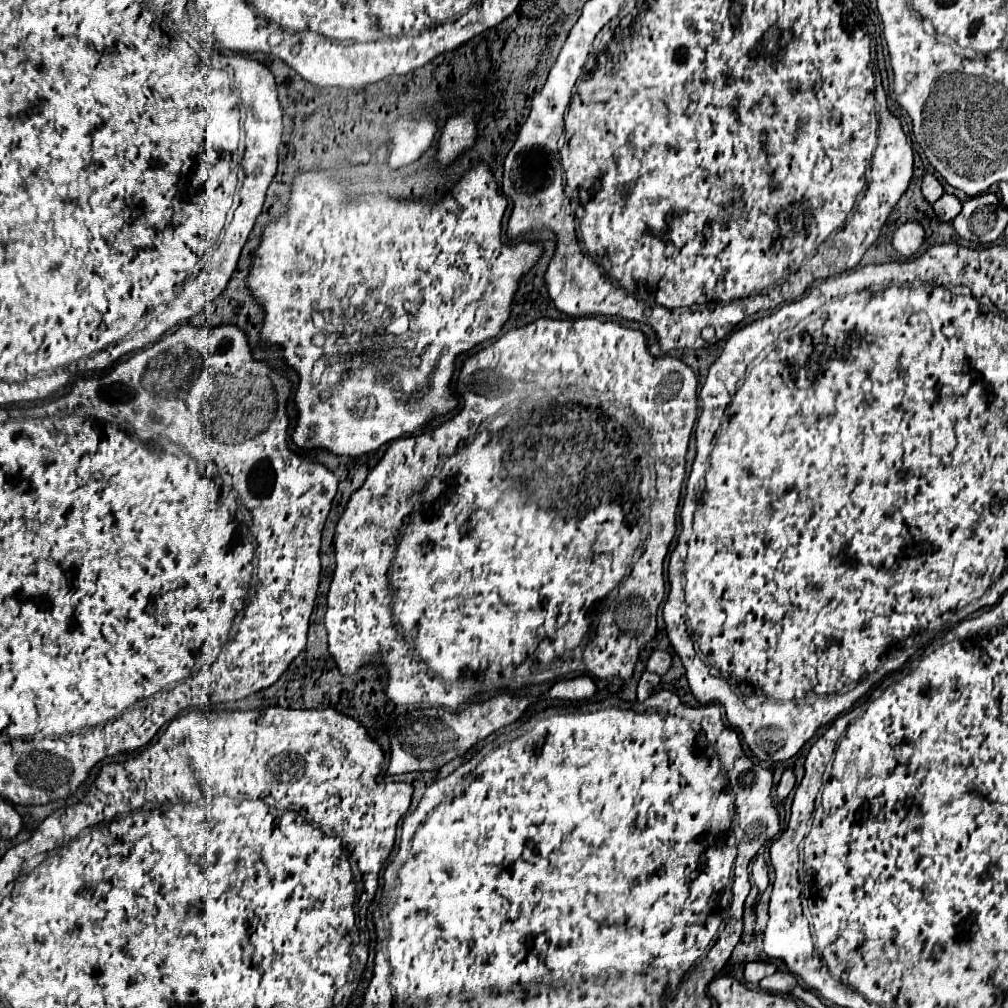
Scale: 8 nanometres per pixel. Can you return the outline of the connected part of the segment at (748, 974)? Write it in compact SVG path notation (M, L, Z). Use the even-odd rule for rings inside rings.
M749 961L745 965L745 981L749 985L759 985L759 981L767 975L773 975L777 969L773 963L767 963L767 961Z

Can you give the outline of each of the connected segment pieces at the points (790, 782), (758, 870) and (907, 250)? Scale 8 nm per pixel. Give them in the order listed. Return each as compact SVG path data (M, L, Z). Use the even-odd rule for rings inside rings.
M785 769L783 775L781 775L781 781L779 781L777 789L775 789L775 791L777 791L777 797L779 797L779 799L785 799L785 797L791 793L793 785L795 785L795 775L793 775L791 769Z
M761 855L753 863L753 881L759 891L765 891L765 887L769 885L769 869L767 869L767 863L763 861Z
M905 223L893 235L895 249L905 257L915 255L923 245L923 241L925 241L925 229L919 223Z

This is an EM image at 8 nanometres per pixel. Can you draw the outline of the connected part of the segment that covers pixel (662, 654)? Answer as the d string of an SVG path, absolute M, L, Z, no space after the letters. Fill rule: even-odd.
M653 651L651 657L647 659L647 671L665 675L671 669L671 653L669 651Z

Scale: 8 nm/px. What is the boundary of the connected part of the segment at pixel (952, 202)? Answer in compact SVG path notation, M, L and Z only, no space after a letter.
M945 193L941 199L933 203L933 209L939 221L953 221L961 213L961 201L955 195Z

